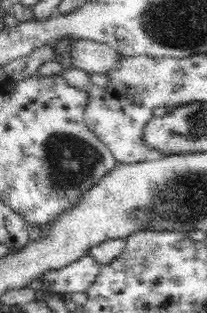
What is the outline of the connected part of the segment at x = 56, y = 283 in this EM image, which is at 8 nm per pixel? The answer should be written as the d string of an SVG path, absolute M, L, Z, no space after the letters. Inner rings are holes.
M88 253L67 267L46 271L40 278L43 284L41 292L64 297L72 293L85 293L100 274L101 267Z

